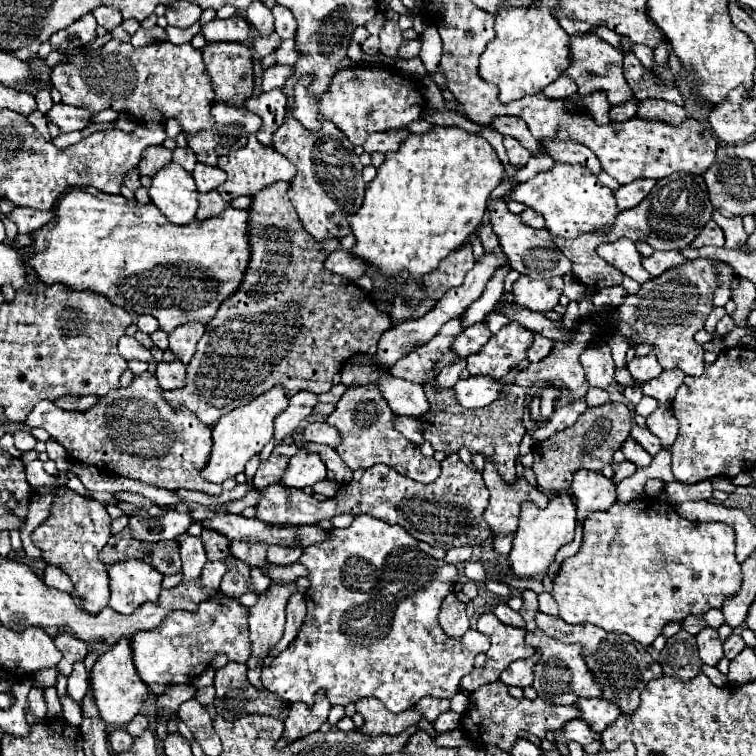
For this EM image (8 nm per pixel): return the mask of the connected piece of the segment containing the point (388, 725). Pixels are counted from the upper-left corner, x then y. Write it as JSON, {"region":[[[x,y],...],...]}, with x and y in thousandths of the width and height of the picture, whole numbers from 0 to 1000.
{"region":[[[474,925],[471,927],[471,940],[479,943],[481,948],[481,970],[500,975],[500,972],[526,972],[542,959],[550,959],[558,948],[550,943],[550,938],[537,938],[532,943],[519,943],[516,938],[508,935],[505,927],[500,925]]]}

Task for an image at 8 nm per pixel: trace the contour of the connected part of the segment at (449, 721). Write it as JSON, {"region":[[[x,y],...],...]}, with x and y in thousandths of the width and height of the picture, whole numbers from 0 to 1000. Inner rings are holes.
{"region":[[[590,940],[590,943],[585,943],[585,946],[582,946],[582,948],[574,954],[574,964],[577,964],[577,970],[601,967],[603,962],[608,962],[611,948],[614,948],[614,946],[601,943],[601,940]]]}

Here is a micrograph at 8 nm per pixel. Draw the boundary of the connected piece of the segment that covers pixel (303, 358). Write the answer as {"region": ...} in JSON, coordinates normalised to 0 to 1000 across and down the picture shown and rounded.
{"region":[[[370,239],[333,261],[333,274],[328,276],[333,343],[323,372],[312,390],[302,393],[286,419],[272,430],[272,440],[262,451],[259,467],[246,491],[249,509],[243,515],[217,517],[217,525],[228,538],[246,536],[270,562],[286,562],[294,549],[325,536],[365,507],[376,507],[378,522],[384,525],[394,517],[413,517],[418,522],[437,517],[439,499],[458,483],[458,478],[474,467],[495,470],[505,440],[516,435],[513,414],[503,411],[471,374],[429,356],[431,340],[450,327],[450,319],[439,316],[421,321],[407,313],[378,258],[381,250],[384,242]]]}

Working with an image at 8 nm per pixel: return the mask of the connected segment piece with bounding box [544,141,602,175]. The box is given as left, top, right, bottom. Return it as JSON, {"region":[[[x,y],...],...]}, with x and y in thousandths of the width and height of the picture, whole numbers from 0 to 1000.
{"region":[[[720,187],[720,192],[725,194],[728,208],[733,213],[772,218],[772,224],[778,224],[778,229],[783,229],[783,231],[794,231],[794,226],[796,226],[791,208],[775,192],[757,189],[757,187]]]}

